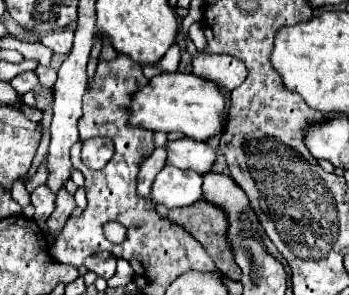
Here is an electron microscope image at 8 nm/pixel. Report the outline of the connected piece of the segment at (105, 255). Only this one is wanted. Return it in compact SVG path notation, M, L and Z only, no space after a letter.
M102 251L102 253L96 253L96 255L88 257L84 261L84 267L88 271L94 271L98 277L110 279L116 273L116 257L112 253L108 253L108 251Z

